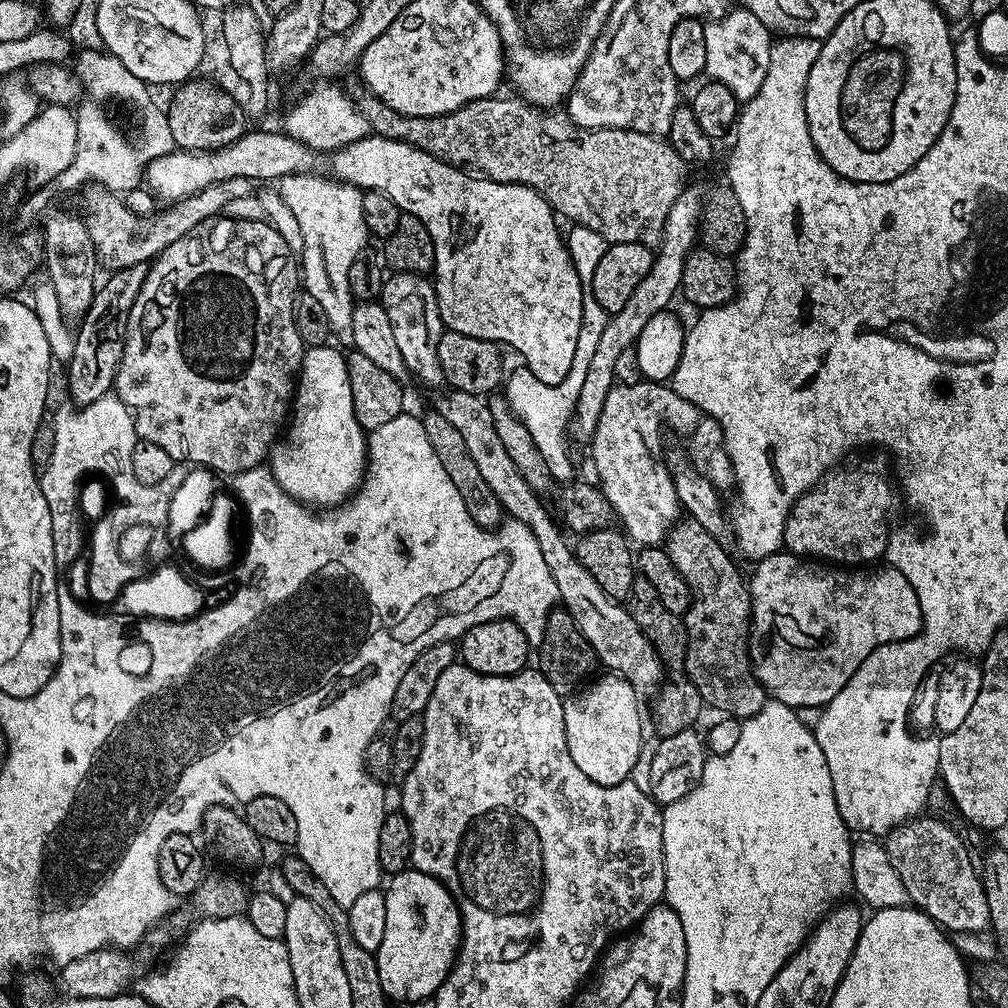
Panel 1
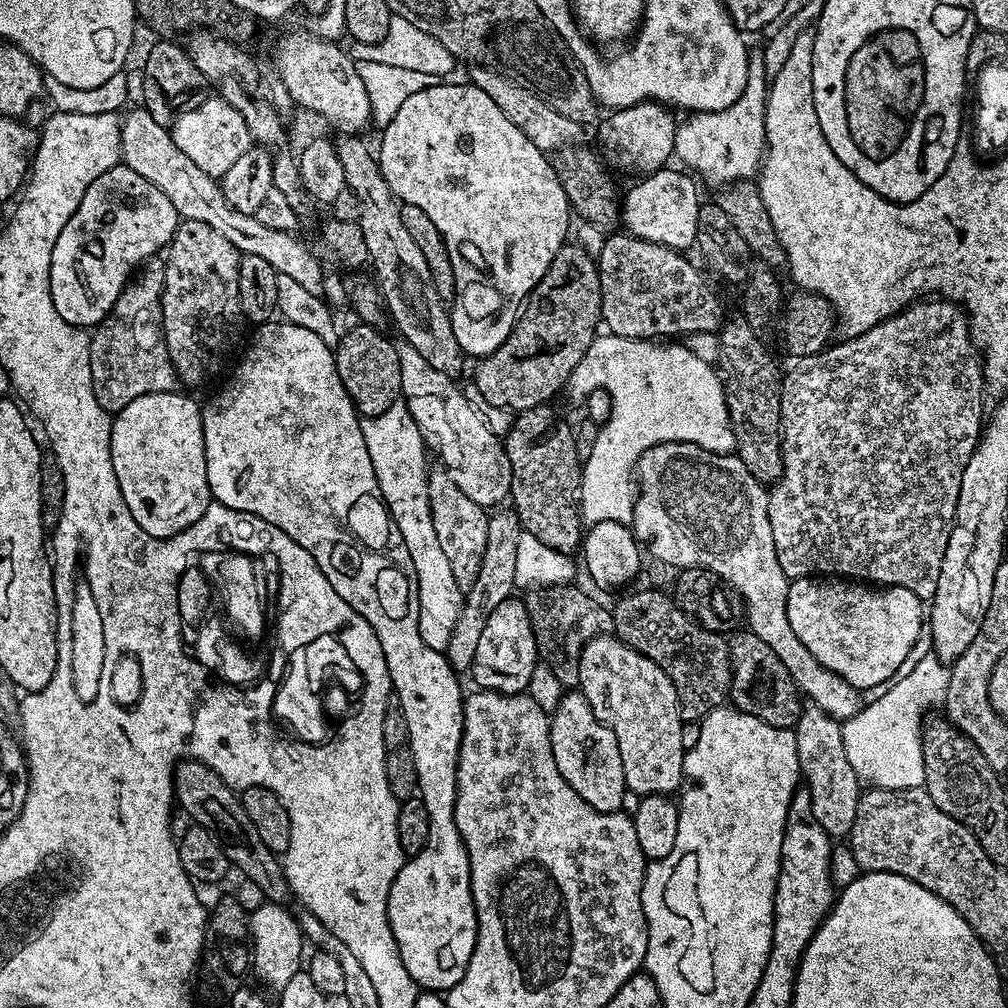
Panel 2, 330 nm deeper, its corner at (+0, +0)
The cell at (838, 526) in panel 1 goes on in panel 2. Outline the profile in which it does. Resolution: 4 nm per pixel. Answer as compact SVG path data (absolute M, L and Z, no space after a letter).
M943 298L921 299L902 309L897 316L866 330L866 334L858 334L843 342L845 344L833 343L813 356L799 357L795 361L796 369L785 371L780 381L780 449L784 452L784 473L771 485L768 494L770 530L774 534L778 562L790 578L835 574L840 578L905 588L921 602L928 602L938 590L938 574L942 574L942 558L946 554L946 542L950 542L952 523L956 517L962 472L966 462L970 462L970 454L976 448L986 420L982 356L972 338L970 321L964 309L959 303Z

